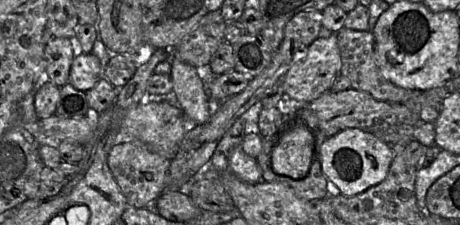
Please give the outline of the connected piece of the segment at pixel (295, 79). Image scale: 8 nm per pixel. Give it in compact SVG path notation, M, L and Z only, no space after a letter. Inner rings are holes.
M322 27L320 36L298 57L284 75L284 93L288 99L310 103L330 91L339 73L340 51L337 35Z

